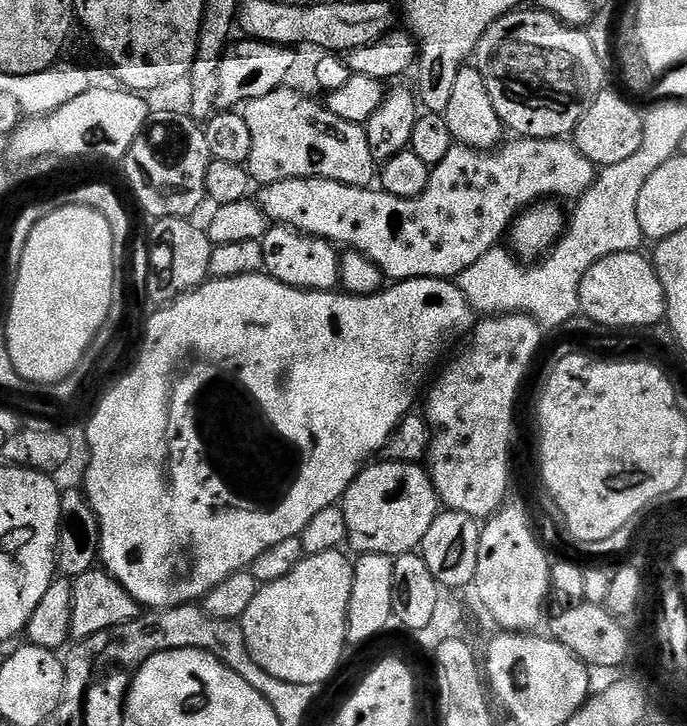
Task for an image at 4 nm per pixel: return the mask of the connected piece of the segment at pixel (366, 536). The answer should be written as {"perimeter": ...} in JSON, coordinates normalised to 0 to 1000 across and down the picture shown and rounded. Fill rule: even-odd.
{"perimeter":[[[575,636],[537,638],[528,650],[521,653],[512,668],[504,675],[498,698],[504,708],[504,730],[507,749],[518,763],[537,766],[590,766],[592,760],[606,760],[620,741],[626,725],[632,725],[632,713],[643,702],[640,682],[629,668],[629,657],[622,643],[611,639],[579,639]]]}

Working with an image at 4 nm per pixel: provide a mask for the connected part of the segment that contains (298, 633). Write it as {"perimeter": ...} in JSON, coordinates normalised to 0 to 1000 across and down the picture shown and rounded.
{"perimeter":[[[499,759],[476,760],[461,766],[444,766],[438,777],[416,796],[405,796],[405,802],[374,809],[370,829],[358,835],[352,850],[352,864],[358,873],[361,898],[387,923],[387,928],[399,928],[418,942],[457,942],[470,945],[489,926],[495,908],[501,904],[501,893],[507,887],[507,836],[512,817],[514,773],[501,767]]]}

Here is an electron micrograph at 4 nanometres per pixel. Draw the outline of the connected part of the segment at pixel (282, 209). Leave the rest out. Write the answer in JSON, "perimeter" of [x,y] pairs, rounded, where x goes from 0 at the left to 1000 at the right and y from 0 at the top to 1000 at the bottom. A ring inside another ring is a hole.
{"perimeter":[[[757,190],[750,196],[753,198],[735,197],[721,207],[681,204],[675,198],[659,197],[655,212],[649,212],[649,218],[643,218],[643,223],[629,231],[620,262],[614,262],[614,267],[600,275],[579,273],[541,256],[517,259],[485,248],[412,248],[383,255],[377,260],[376,280],[396,309],[432,314],[448,325],[482,331],[491,339],[502,336],[502,343],[525,347],[534,358],[544,361],[566,387],[603,383],[658,386],[670,380],[672,372],[690,366],[702,350],[723,340],[732,332],[728,329],[741,324],[751,299],[767,287],[805,273],[815,278],[837,277],[853,262],[859,262],[869,245],[869,227],[859,225],[838,205],[837,197],[825,191]]]}

